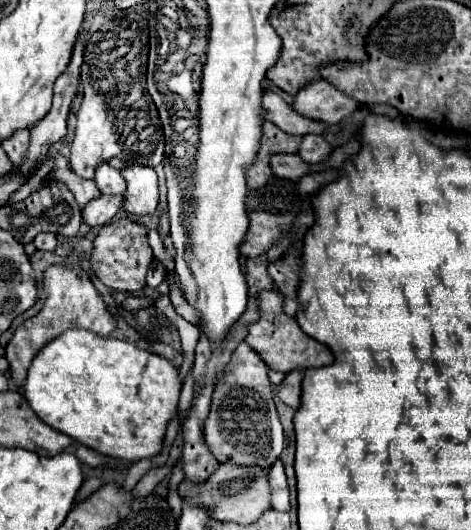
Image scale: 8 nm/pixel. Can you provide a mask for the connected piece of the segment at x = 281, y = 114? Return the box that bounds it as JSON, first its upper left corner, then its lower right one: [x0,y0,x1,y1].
[261,91,327,135]

